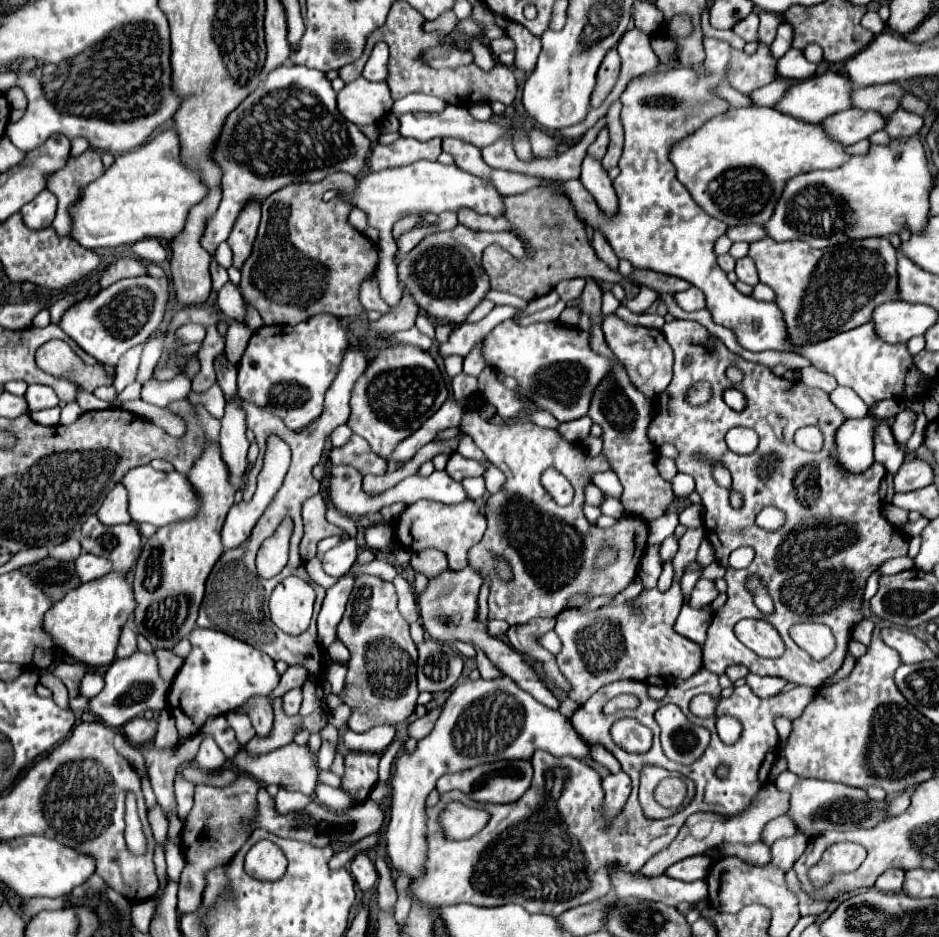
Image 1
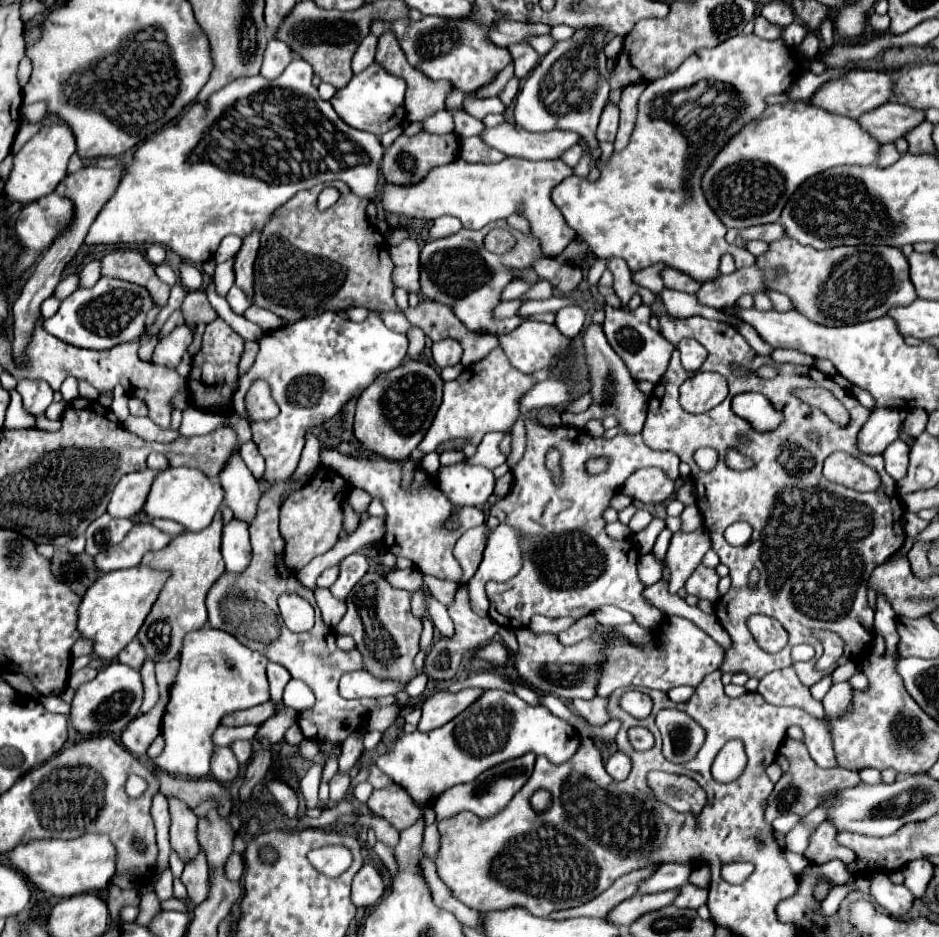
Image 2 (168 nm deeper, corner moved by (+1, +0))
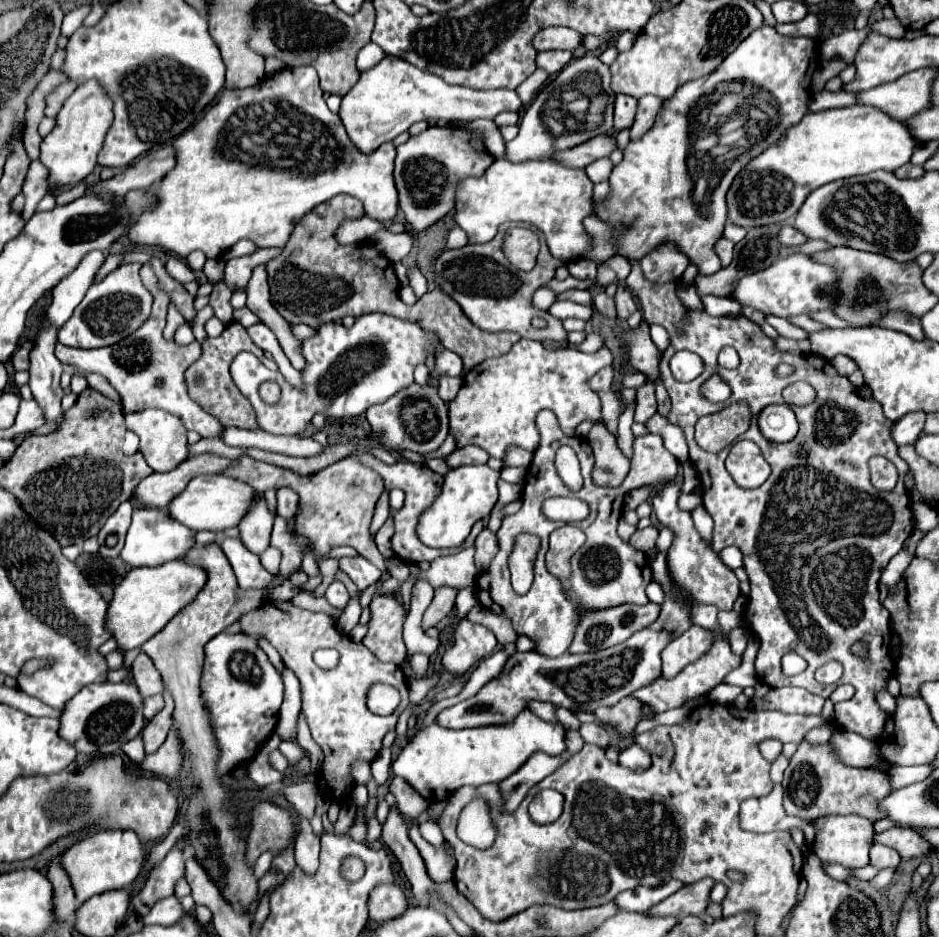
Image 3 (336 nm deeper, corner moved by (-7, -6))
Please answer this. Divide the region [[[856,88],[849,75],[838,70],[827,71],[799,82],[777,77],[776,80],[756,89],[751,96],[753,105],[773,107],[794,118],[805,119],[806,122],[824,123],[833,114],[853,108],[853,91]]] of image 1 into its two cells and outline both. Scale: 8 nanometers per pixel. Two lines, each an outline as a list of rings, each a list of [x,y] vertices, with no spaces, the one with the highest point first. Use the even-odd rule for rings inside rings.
[[[838,70],[827,71],[825,74],[815,75],[799,82],[794,82],[782,101],[774,105],[774,109],[794,118],[805,119],[806,122],[824,123],[833,114],[853,108],[853,91],[856,88],[850,81],[849,75]]]
[[[777,77],[776,80],[756,89],[749,96],[753,100],[753,105],[774,107],[774,105],[782,101],[786,93],[789,93],[789,88],[793,86],[793,83],[793,80]]]

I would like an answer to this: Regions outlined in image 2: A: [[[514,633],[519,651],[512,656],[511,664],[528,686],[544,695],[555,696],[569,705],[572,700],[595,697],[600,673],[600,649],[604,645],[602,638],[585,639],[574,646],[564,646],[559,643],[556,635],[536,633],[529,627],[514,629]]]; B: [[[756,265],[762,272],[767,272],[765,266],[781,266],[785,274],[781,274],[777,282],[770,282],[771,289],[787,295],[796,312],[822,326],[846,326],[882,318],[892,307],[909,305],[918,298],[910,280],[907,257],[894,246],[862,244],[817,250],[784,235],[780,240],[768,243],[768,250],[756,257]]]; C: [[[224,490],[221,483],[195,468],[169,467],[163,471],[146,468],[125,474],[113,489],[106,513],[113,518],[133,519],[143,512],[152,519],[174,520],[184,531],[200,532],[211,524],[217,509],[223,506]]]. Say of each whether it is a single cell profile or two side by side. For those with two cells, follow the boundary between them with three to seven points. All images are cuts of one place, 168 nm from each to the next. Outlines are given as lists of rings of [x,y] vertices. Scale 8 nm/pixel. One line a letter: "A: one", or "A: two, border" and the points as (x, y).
A: one
B: one
C: two, border (158, 471), (150, 483), (142, 510)

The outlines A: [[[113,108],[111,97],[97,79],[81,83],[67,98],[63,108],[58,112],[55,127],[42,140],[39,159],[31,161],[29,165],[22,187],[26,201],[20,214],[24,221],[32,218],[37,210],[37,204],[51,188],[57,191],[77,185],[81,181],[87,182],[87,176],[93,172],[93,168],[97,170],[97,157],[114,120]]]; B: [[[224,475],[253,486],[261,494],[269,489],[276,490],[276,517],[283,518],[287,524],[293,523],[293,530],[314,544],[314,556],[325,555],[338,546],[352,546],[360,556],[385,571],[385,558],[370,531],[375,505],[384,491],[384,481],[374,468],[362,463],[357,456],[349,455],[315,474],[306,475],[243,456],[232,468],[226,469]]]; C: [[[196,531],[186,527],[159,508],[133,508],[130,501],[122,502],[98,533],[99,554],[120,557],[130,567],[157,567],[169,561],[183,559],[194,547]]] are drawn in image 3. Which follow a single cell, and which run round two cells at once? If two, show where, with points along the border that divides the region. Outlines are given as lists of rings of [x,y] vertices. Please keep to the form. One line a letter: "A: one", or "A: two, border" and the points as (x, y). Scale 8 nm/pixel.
A: two, border (38, 160), (48, 170), (48, 180), (51, 187)
B: two, border (276, 490), (285, 486), (291, 488), (296, 493), (297, 509), (292, 520), (293, 522)
C: two, border (134, 509), (131, 512), (131, 521), (125, 534), (124, 544), (120, 549), (120, 556)

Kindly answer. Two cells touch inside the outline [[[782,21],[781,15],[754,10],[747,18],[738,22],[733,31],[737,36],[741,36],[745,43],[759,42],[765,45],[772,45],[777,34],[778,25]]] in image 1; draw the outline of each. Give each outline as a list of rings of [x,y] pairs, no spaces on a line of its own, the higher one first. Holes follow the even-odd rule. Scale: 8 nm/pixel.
[[[758,10],[752,11],[747,18],[738,22],[733,28],[737,36],[741,36],[745,43],[759,42],[759,13]]]
[[[758,11],[759,13],[759,43],[772,45],[777,34],[777,28],[783,19],[781,15],[767,11]]]

